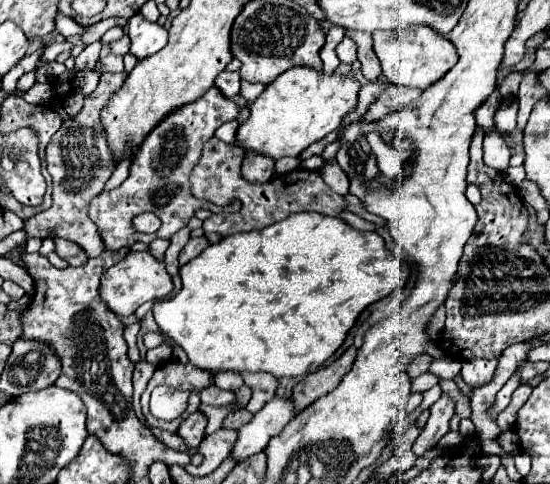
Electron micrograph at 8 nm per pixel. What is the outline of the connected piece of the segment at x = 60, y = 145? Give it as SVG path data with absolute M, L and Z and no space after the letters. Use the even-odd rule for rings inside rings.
M103 73L99 79L97 91L93 91L91 95L85 97L85 105L81 109L81 113L69 121L63 121L61 129L53 135L53 141L49 141L49 145L45 149L45 163L53 177L53 205L51 205L51 209L25 221L23 231L27 233L27 237L37 237L37 239L63 237L63 239L75 241L87 253L87 257L101 255L103 243L101 243L95 223L91 221L91 217L87 213L87 207L89 207L91 199L103 191L107 179L111 177L111 173L115 169L115 163L113 163L111 151L107 147L103 125L99 121L99 111L109 101L111 93L123 85L123 81L125 81L123 73ZM69 127L91 129L91 131L69 131Z

